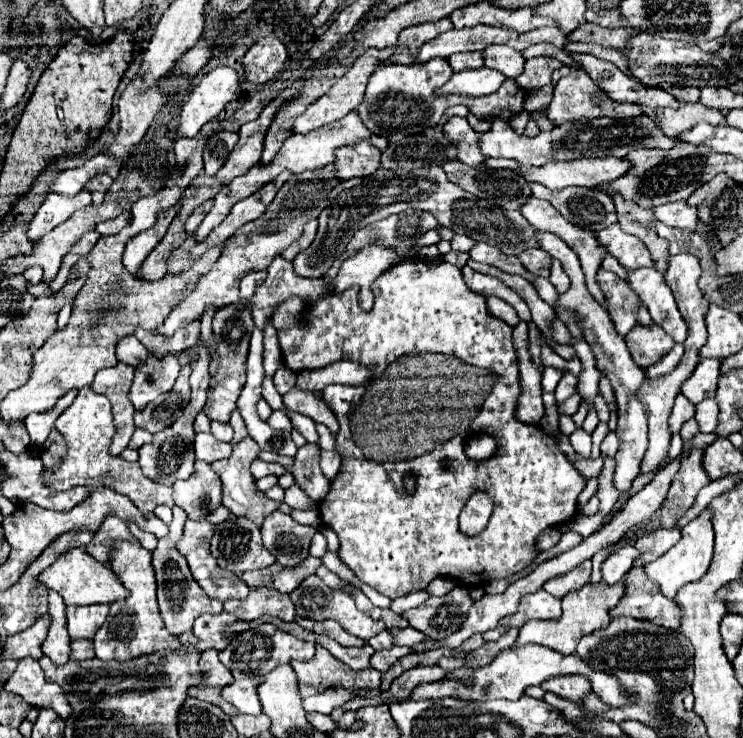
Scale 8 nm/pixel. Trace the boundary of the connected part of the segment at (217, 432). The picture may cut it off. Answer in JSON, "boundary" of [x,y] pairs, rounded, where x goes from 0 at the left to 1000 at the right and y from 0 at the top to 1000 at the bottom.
{"boundary":[[[285,572],[285,588],[299,599],[310,599],[312,596],[312,577],[301,575],[301,572]]]}

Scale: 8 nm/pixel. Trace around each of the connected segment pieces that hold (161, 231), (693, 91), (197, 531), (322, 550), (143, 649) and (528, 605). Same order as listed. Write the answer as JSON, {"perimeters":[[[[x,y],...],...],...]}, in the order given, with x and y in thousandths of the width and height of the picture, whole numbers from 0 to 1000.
{"perimeters":[[[[226,282],[226,285],[215,287],[215,293],[213,293],[213,298],[210,298],[210,304],[207,304],[205,309],[183,317],[183,320],[170,331],[164,355],[167,355],[170,366],[172,366],[178,374],[186,374],[186,377],[188,377],[188,360],[191,360],[191,355],[194,355],[197,347],[210,336],[210,331],[221,322],[221,317],[223,317],[231,295],[237,293],[237,287],[240,287],[237,282]]],[[[888,114],[896,125],[902,125],[910,136],[915,138],[939,138],[942,122],[939,119],[926,119],[926,117],[907,117],[907,114]]],[[[250,705],[250,713],[248,713],[248,726],[245,732],[237,737],[237,743],[242,745],[242,751],[253,759],[253,767],[258,772],[258,780],[261,786],[266,789],[266,794],[283,808],[283,810],[293,810],[296,816],[301,813],[310,813],[310,810],[331,810],[336,797],[334,791],[326,791],[326,786],[312,778],[312,775],[304,775],[301,770],[296,770],[291,764],[291,756],[280,748],[280,737],[283,737],[283,729],[285,729],[285,721],[288,721],[288,713],[280,707],[280,705],[269,705],[269,707],[261,707],[261,705]]],[[[425,721],[423,729],[420,729],[420,737],[417,737],[417,751],[425,753],[425,756],[433,756],[439,751],[439,729],[433,721]]],[[[159,729],[153,732],[148,745],[148,770],[153,772],[159,786],[167,791],[167,797],[175,802],[175,808],[148,818],[145,840],[127,862],[129,889],[135,894],[178,894],[188,886],[202,886],[210,881],[240,881],[242,878],[240,864],[223,856],[221,840],[215,840],[205,748],[194,745],[188,734],[170,734]]],[[[724,799],[719,805],[711,805],[700,813],[697,829],[692,835],[684,835],[673,840],[670,851],[657,854],[651,859],[651,867],[670,867],[681,854],[700,851],[711,840],[751,840],[756,835],[756,813],[738,805],[735,799]]]]}

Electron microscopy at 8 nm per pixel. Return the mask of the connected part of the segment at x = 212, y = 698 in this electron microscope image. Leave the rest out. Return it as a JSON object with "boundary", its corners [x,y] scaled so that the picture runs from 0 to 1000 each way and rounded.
{"boundary":[[[291,881],[272,883],[272,889],[269,889],[269,905],[272,905],[272,921],[269,921],[266,930],[258,930],[253,935],[253,940],[261,943],[261,946],[266,946],[266,949],[277,949],[283,954],[291,954],[307,970],[315,970],[320,962],[296,943],[296,935],[304,927],[310,927],[315,919],[312,919],[310,908],[296,897],[293,883]]]}

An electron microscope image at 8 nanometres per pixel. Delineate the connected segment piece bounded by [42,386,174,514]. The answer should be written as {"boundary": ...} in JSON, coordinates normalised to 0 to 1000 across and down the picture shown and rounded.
{"boundary":[[[121,523],[110,526],[97,550],[78,564],[75,580],[92,596],[92,615],[70,640],[58,637],[57,649],[62,659],[73,664],[94,664],[102,659],[148,659],[156,667],[172,672],[191,696],[205,696],[213,683],[234,686],[229,659],[197,648],[186,626],[170,626],[159,618],[145,618],[145,604],[153,591],[153,575],[148,545],[143,537],[124,531]]]}

